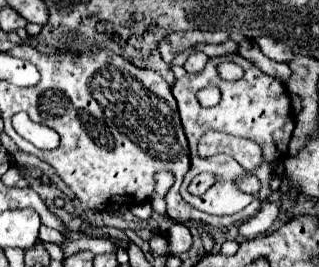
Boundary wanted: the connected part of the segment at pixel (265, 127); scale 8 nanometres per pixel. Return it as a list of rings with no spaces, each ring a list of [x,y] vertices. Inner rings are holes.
[[[225,54],[225,56],[219,56],[219,58],[209,58],[203,72],[185,74],[183,78],[179,78],[173,86],[173,96],[179,104],[181,122],[183,122],[183,128],[185,128],[187,140],[189,140],[189,148],[191,148],[191,170],[185,176],[183,186],[181,186],[181,196],[185,198],[185,202],[195,206],[197,210],[221,216],[221,182],[235,182],[237,176],[249,174],[245,168],[241,168],[241,164],[237,160],[233,160],[227,154],[215,154],[215,156],[209,156],[209,158],[201,158],[197,154],[197,142],[207,130],[219,130],[219,132],[227,132],[227,134],[233,134],[233,136],[243,136],[243,138],[249,138],[249,140],[253,140],[261,146],[263,162],[255,170],[251,170],[251,174],[261,180],[261,190],[257,192],[257,198],[267,200],[267,196],[271,194],[271,190],[269,190],[269,178],[271,178],[271,172],[273,172],[271,166],[275,162],[281,162],[287,156],[287,146],[289,146],[289,140],[291,140],[291,134],[293,134],[293,128],[295,128],[295,114],[293,114],[293,108],[291,108],[291,96],[289,96],[285,84],[279,78],[273,78],[273,76],[261,72],[255,64],[251,64],[243,56]],[[221,62],[237,62],[245,72],[243,78],[235,80],[235,82],[221,80],[219,74],[217,74],[217,64],[221,64]],[[205,86],[217,86],[221,90],[221,102],[213,108],[203,108],[197,102],[195,94],[197,94],[197,90],[201,90]],[[201,172],[215,174],[219,188],[213,186],[203,196],[193,196],[193,194],[187,192],[187,186],[193,180],[193,176],[197,176]]]

